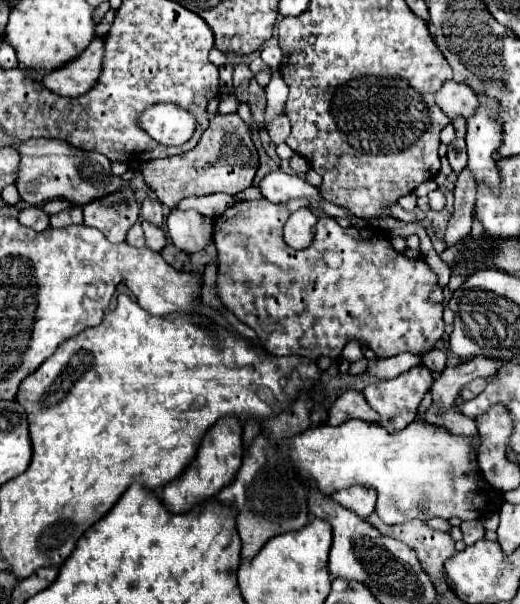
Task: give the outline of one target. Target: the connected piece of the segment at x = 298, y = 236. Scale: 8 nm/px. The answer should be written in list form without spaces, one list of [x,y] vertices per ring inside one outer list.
[[[300,208],[294,214],[290,214],[284,226],[286,244],[294,250],[308,248],[316,234],[316,222],[318,222],[318,216],[308,208]]]

